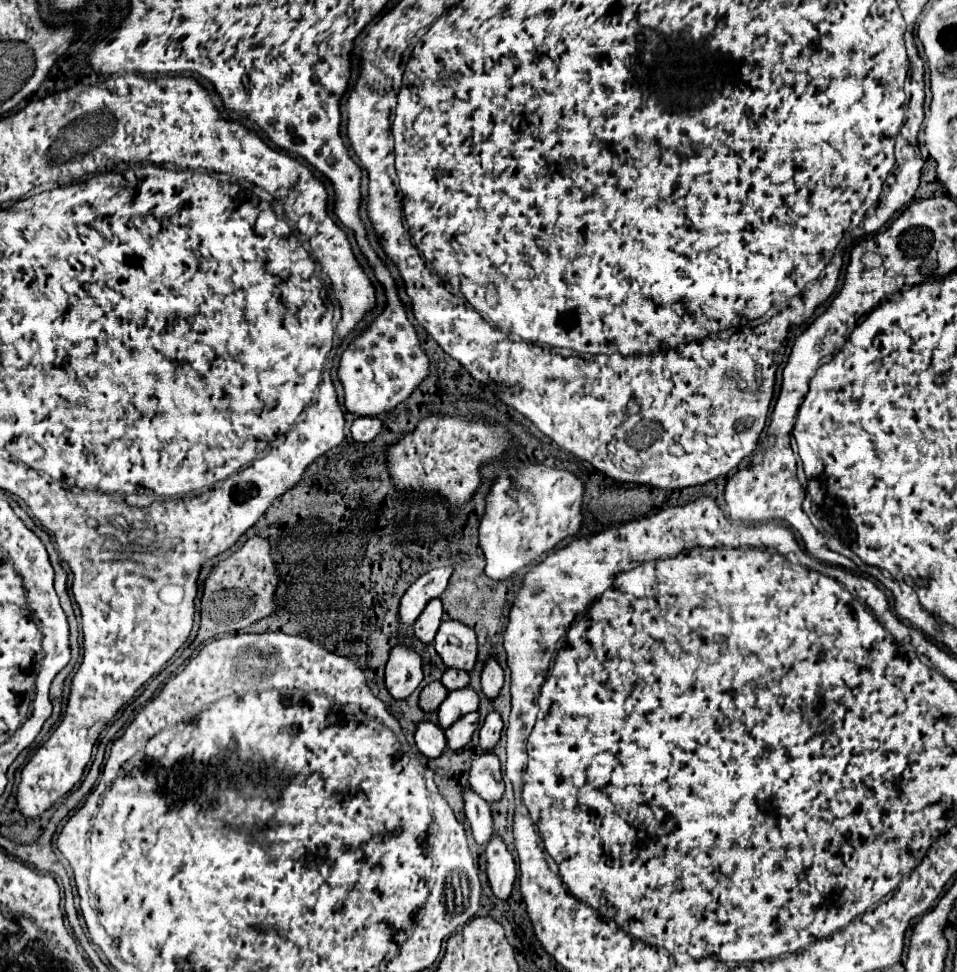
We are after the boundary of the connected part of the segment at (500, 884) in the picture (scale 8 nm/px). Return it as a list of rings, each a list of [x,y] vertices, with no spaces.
[[[496,832],[486,842],[486,860],[488,860],[486,874],[488,874],[490,886],[500,900],[506,900],[512,892],[512,884],[516,878],[516,864],[512,854],[506,848],[506,842]]]

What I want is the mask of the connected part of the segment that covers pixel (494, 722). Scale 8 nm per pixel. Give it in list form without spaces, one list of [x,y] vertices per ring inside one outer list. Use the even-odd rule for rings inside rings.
[[[490,712],[480,728],[480,746],[484,750],[492,750],[500,740],[500,732],[502,732],[502,718],[498,712]]]

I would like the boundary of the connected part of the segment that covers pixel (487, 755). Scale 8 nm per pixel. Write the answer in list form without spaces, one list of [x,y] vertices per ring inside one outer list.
[[[484,752],[474,758],[470,770],[470,788],[486,802],[496,802],[504,794],[500,760],[494,752]]]

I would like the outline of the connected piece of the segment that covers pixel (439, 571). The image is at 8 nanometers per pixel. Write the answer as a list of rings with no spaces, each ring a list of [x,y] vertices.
[[[452,566],[434,568],[426,574],[422,574],[402,596],[400,602],[400,624],[410,626],[416,622],[420,612],[424,610],[426,602],[432,598],[440,598],[440,594],[446,590],[448,580],[452,576]]]

